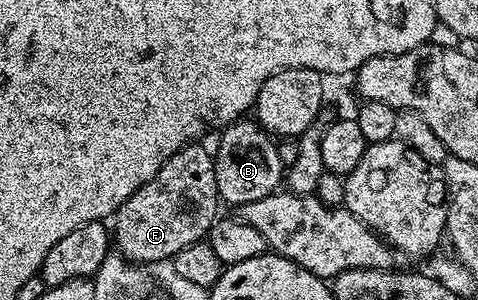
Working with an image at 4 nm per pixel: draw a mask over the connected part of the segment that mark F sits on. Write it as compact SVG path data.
M201 142L186 144L158 170L151 182L135 190L135 194L131 194L131 198L127 198L127 202L123 202L121 209L116 212L117 225L112 225L111 236L115 241L116 251L132 264L150 266L149 264L157 264L160 260L172 261L173 256L179 254L179 250L184 250L185 247L208 237L210 226L219 216L219 197L215 186L213 152L205 149L203 145Z

